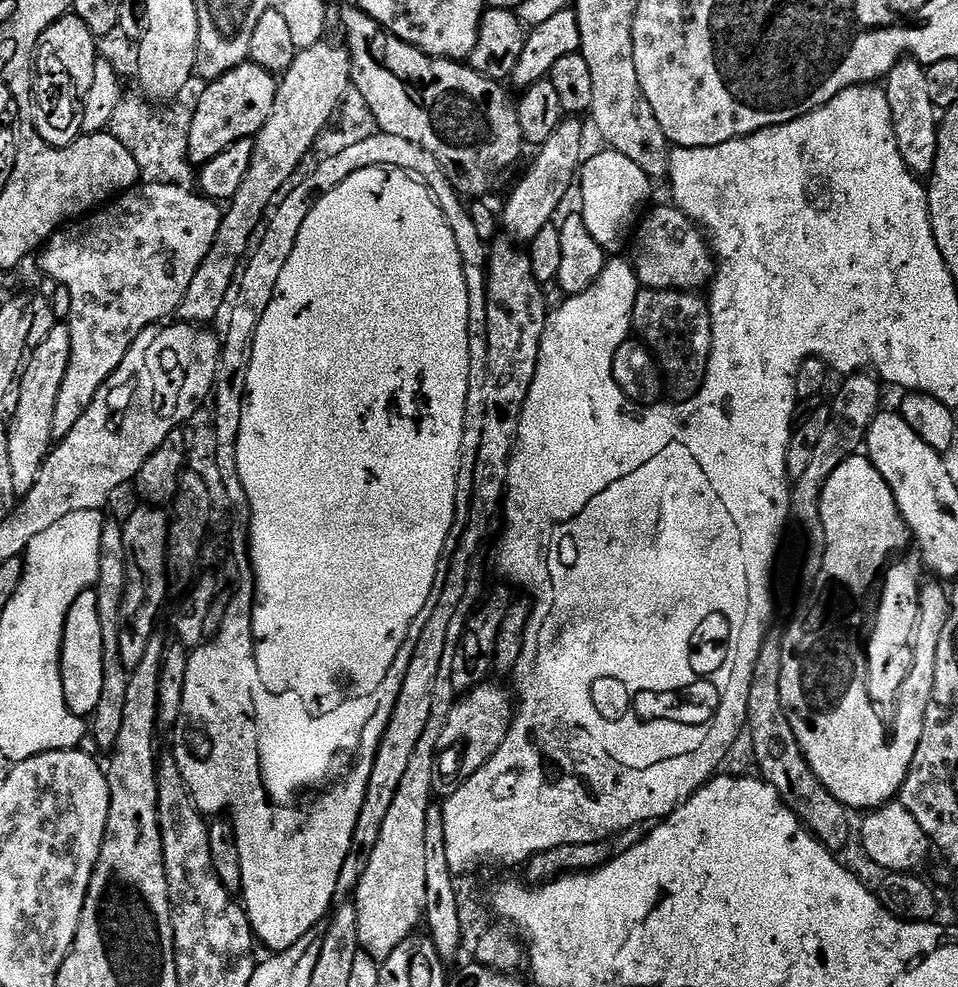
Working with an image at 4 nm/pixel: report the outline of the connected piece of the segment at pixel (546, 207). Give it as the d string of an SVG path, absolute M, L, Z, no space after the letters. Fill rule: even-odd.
M563 121L554 132L550 134L546 142L537 147L537 152L532 164L523 174L522 178L513 188L503 210L502 210L502 226L509 238L516 242L531 243L543 228L549 227L553 223L552 215L564 200L568 188L575 181L577 172L579 171L582 162L582 130L577 126L577 121Z

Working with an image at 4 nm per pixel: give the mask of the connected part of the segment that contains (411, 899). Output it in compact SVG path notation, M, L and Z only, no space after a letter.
M413 758L410 762L410 766L406 770L403 782L398 786L398 790L394 794L394 802L390 806L390 810L386 814L386 820L382 822L382 832L378 834L378 842L374 846L374 850L368 855L368 863L363 865L362 871L359 873L360 884L354 890L354 903L356 905L356 933L360 939L360 947L366 953L369 952L370 955L376 959L376 962L384 961L387 956L394 954L394 950L399 946L399 944L405 943L413 935L412 932L416 927L420 928L422 924L423 912L423 902L425 901L425 887L426 887L426 863L425 863L425 847L426 847L426 820L427 820L427 810L430 805L430 798L428 798L428 792L430 796L430 764L421 758Z

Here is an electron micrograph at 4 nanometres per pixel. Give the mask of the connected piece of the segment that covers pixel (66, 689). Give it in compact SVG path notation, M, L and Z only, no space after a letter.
M86 590L70 606L64 623L64 642L60 646L60 678L62 694L69 713L76 718L88 718L102 698L104 654L106 641L101 634L100 612L95 591Z

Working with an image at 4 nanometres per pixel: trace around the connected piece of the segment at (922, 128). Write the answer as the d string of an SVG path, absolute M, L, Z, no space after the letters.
M920 66L904 67L893 68L886 77L888 105L892 115L892 135L896 148L904 160L905 169L909 173L917 172L918 175L927 177L936 164L938 112L928 101L924 81L925 69Z

